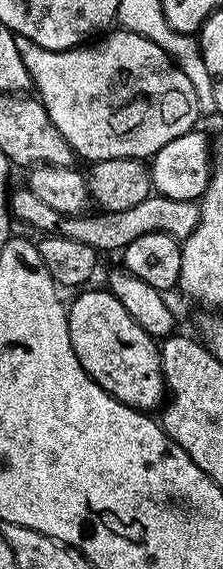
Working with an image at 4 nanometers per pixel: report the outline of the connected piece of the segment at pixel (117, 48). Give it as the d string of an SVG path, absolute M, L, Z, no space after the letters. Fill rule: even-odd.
M114 28L105 36L72 50L45 50L40 48L40 44L32 44L32 40L16 37L16 48L20 48L20 60L24 60L24 68L28 68L33 89L35 91L38 89L36 97L48 112L52 124L56 124L56 128L60 128L60 136L64 136L64 140L68 140L68 144L74 149L75 155L79 159L87 158L87 163L93 164L100 160L112 160L113 158L149 160L154 157L156 152L160 152L160 148L164 148L164 144L168 144L168 140L176 140L176 136L184 136L199 125L200 111L196 92L192 88L192 80L188 80L188 76L184 76L182 69L170 59L168 52L164 52L164 48L160 48L160 44L152 44L152 40L148 40L136 32Z

